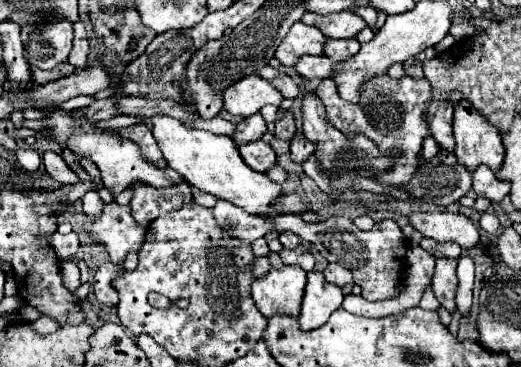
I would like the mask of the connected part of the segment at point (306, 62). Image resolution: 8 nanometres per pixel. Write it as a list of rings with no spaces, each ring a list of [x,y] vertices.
[[[302,55],[294,63],[294,71],[304,79],[332,79],[340,63],[328,55]]]

